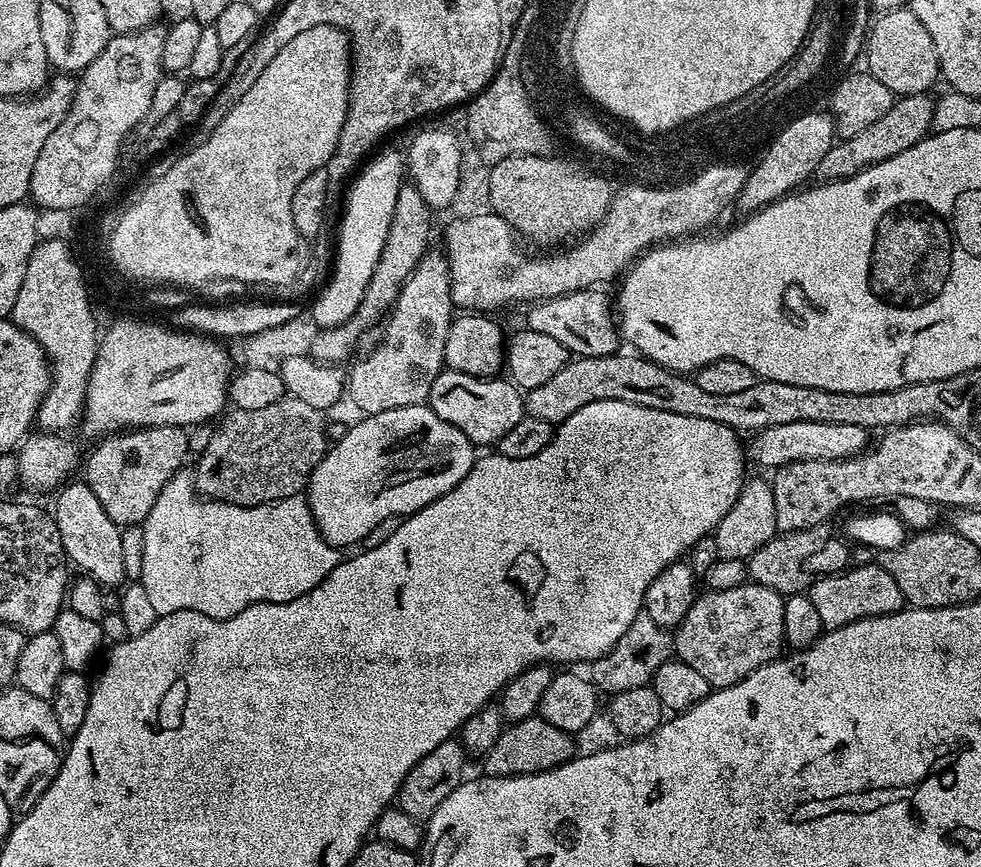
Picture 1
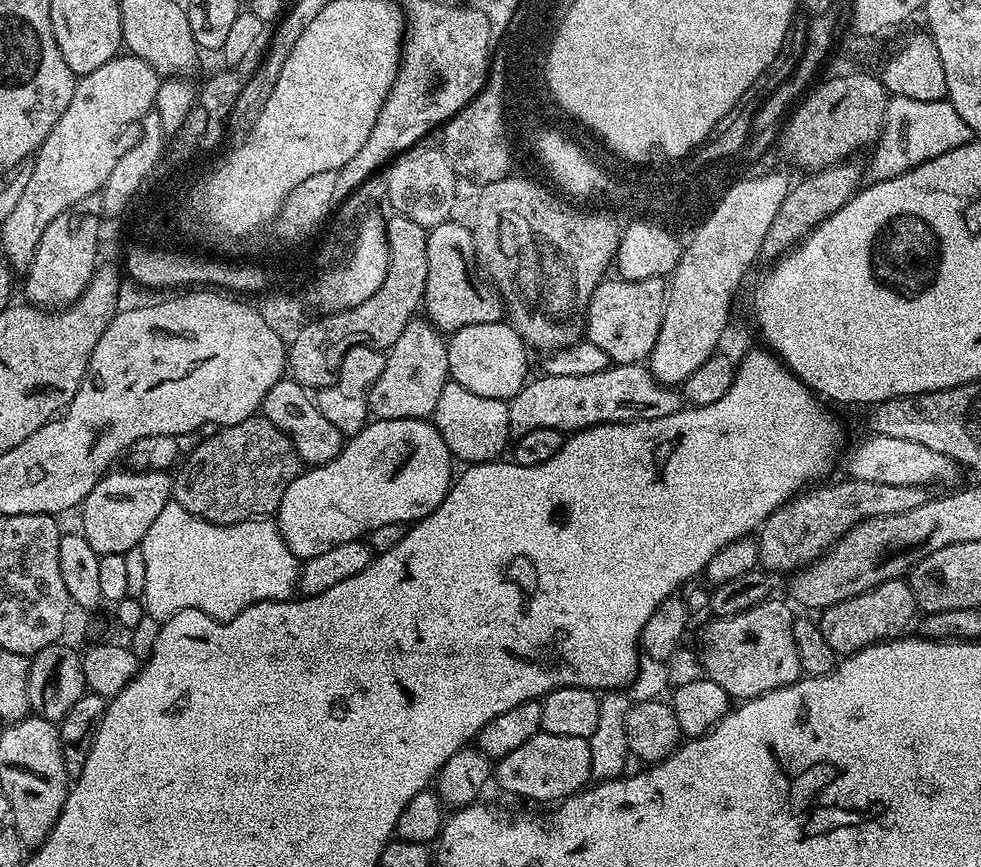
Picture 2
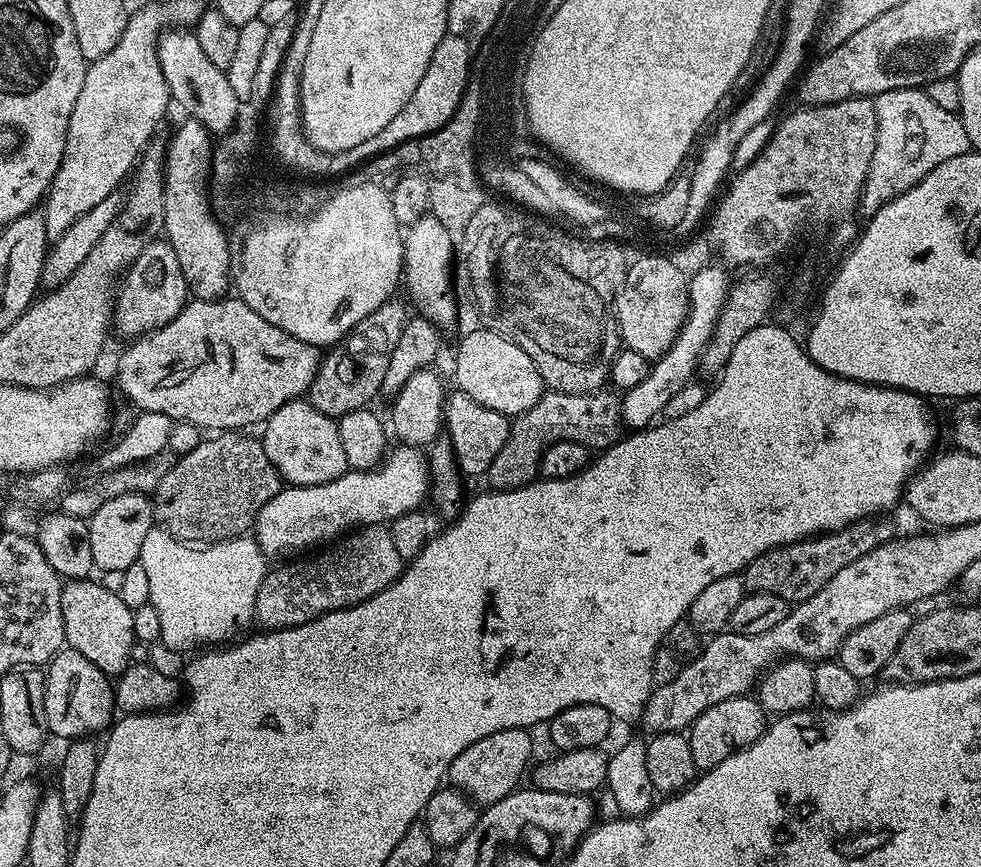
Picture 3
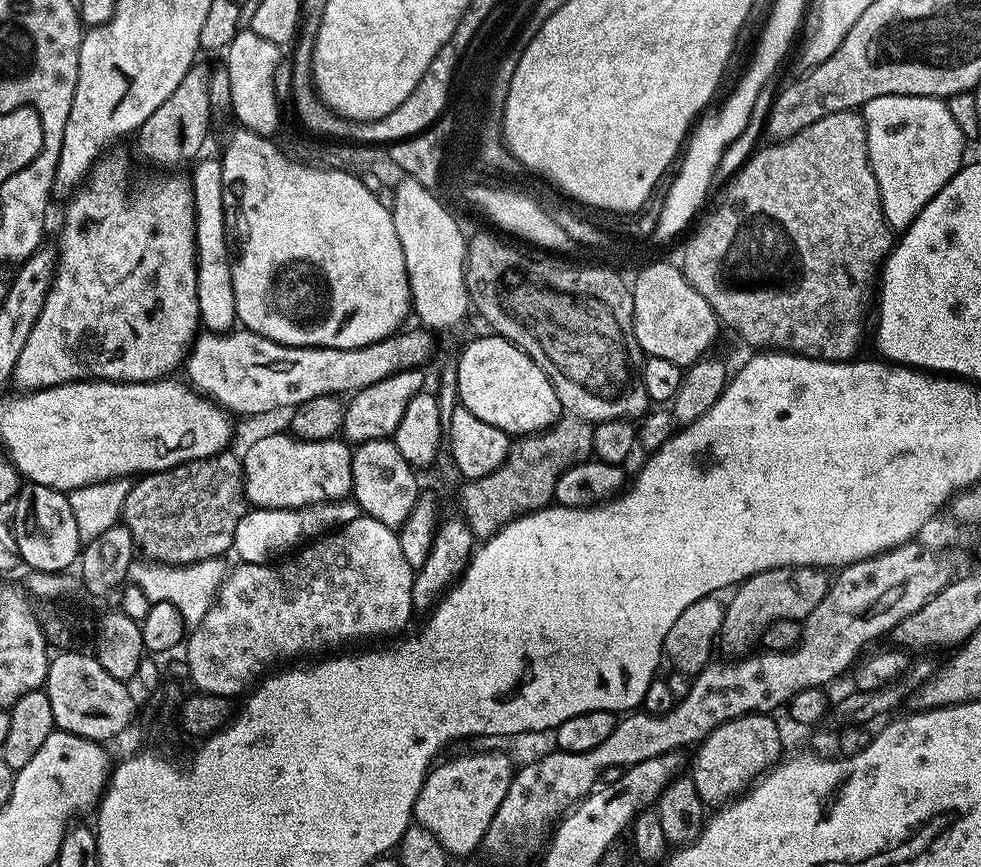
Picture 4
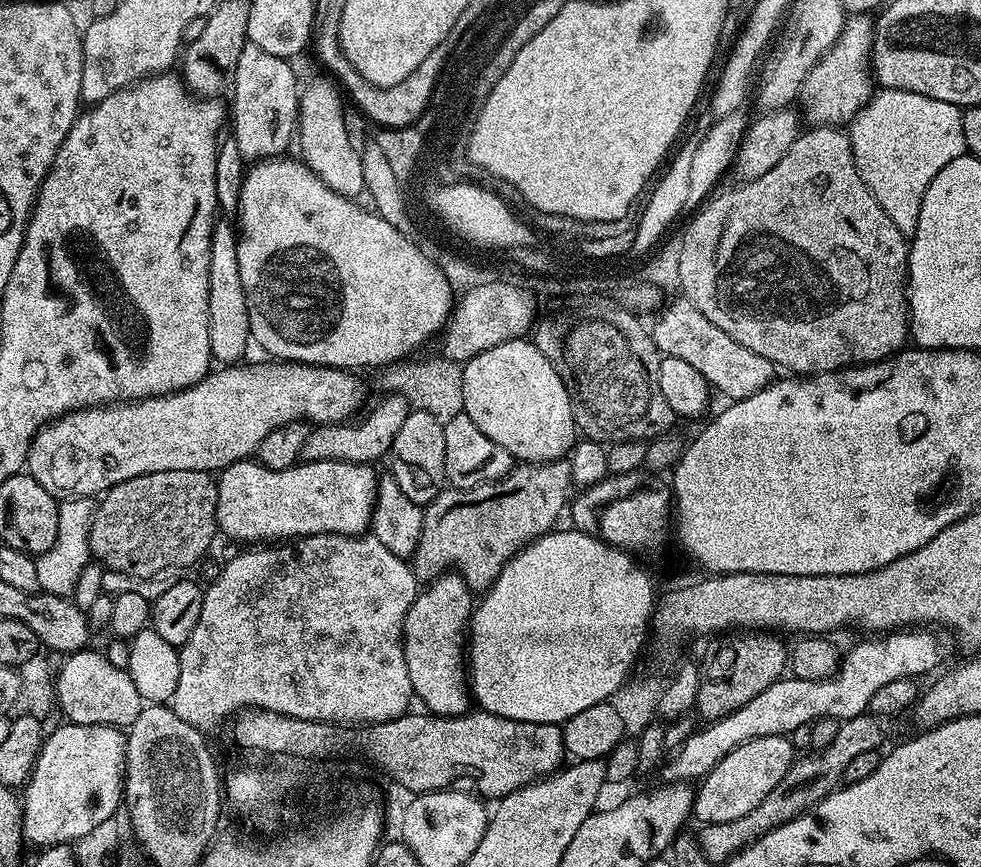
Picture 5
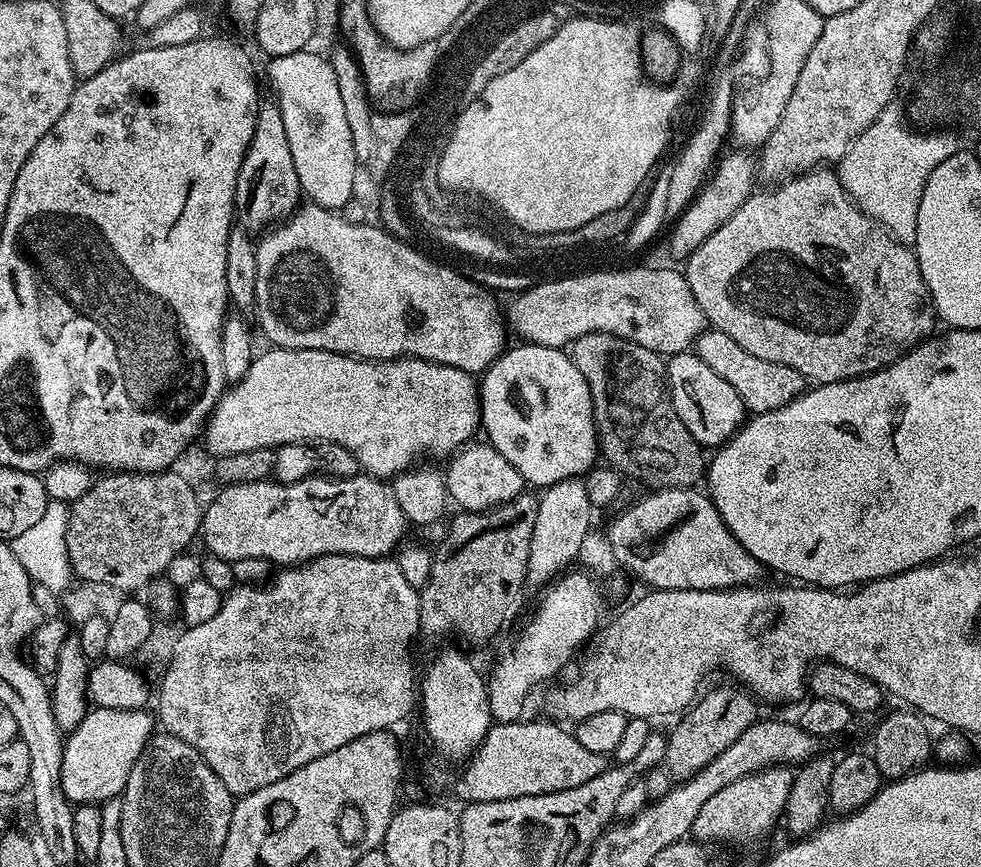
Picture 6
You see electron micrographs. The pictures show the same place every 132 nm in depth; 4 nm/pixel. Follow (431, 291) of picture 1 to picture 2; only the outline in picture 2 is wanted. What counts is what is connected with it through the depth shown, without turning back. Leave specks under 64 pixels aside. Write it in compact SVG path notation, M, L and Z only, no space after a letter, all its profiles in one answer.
M414 318L406 330L402 330L402 338L398 338L398 342L387 349L386 370L382 370L378 382L371 384L368 390L368 411L378 420L423 420L431 417L434 406L438 406L438 397L449 383L445 337L427 319Z

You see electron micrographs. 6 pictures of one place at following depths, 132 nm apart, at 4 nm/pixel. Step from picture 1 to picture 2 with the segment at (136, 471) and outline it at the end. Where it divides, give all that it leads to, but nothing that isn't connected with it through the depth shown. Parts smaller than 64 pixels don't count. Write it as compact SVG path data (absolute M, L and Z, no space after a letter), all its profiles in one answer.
M116 471L105 473L80 507L83 537L99 556L125 554L139 547L155 518L170 502L174 488L170 474L165 471Z

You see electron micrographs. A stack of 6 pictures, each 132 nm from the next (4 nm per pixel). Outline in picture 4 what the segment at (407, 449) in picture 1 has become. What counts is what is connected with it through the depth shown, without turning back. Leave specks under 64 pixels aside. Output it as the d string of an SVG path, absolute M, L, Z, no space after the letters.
M328 500L324 504L311 504L305 508L249 507L238 522L238 530L234 530L231 551L236 552L235 559L242 564L271 564L277 558L287 557L293 550L341 528L343 524L354 522L358 515L361 515L361 511L355 502L334 500Z

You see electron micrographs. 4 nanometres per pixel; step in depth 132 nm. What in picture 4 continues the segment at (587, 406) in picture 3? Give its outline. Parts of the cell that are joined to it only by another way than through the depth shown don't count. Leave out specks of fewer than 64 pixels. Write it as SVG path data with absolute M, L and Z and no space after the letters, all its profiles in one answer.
M567 414L561 415L556 423L543 428L541 432L513 439L498 470L494 470L489 476L461 483L459 515L470 526L473 537L493 536L502 526L527 512L537 512L539 508L549 507L553 503L556 479L571 464L581 464L593 459L593 446L593 425Z

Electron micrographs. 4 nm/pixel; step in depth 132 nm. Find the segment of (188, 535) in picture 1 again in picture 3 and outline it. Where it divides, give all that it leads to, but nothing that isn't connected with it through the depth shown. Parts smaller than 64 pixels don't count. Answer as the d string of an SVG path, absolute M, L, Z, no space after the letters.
M160 526L152 527L146 534L138 563L142 570L146 570L150 581L150 602L154 610L158 610L158 623L162 625L159 643L170 646L170 650L181 654L187 653L187 648L192 648L195 644L206 646L210 640L224 642L243 633L248 620L250 624L256 615L256 595L270 571L269 561L251 535L236 536L233 540L220 540L207 546L193 546L174 538Z

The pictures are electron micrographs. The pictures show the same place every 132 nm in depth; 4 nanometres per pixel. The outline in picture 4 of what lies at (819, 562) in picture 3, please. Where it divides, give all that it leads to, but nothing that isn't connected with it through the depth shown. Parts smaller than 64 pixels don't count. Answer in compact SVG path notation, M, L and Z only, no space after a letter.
M810 566L775 568L754 574L749 580L742 581L731 593L732 601L727 601L718 637L719 647L724 647L728 651L725 653L732 658L751 653L761 643L761 636L772 624L779 620L803 622L814 610L814 606L826 598L829 583L830 576L825 569Z

